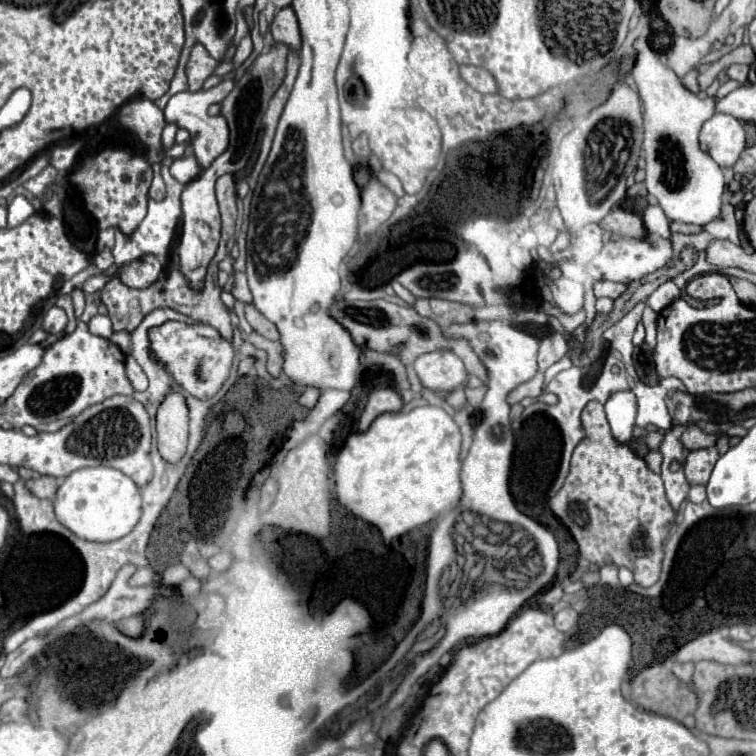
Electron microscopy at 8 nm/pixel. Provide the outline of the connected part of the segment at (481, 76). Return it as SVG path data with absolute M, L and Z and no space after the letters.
M462 65L460 67L460 75L462 75L462 79L470 85L470 87L474 87L476 91L480 91L480 93L498 93L498 85L496 85L496 81L492 79L492 75L486 71L486 69L482 69L482 67L472 67L472 65Z

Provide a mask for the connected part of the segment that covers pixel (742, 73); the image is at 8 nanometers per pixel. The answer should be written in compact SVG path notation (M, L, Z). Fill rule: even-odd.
M732 65L732 67L728 67L728 69L726 69L726 75L728 75L730 79L742 83L742 85L748 83L748 67L744 67L744 65Z

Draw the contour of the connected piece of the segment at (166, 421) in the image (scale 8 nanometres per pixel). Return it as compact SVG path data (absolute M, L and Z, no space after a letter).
M176 385L158 407L156 433L162 459L176 465L184 457L188 445L188 403Z

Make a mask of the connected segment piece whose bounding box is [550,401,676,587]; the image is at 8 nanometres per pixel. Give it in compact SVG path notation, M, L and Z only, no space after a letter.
M592 401L584 407L582 427L586 429L586 439L574 449L566 483L550 499L550 509L570 529L572 537L578 543L580 557L584 557L590 563L596 563L600 567L606 563L614 563L618 567L624 565L624 567L632 569L634 573L640 573L640 575L634 575L634 581L640 587L650 587L660 577L662 541L668 535L668 531L674 523L674 517L676 517L672 505L668 503L668 499L664 495L662 479L660 479L660 475L652 473L646 467L644 459L640 459L628 445L614 441L614 437L610 433L610 425L606 421L604 407L600 403Z

